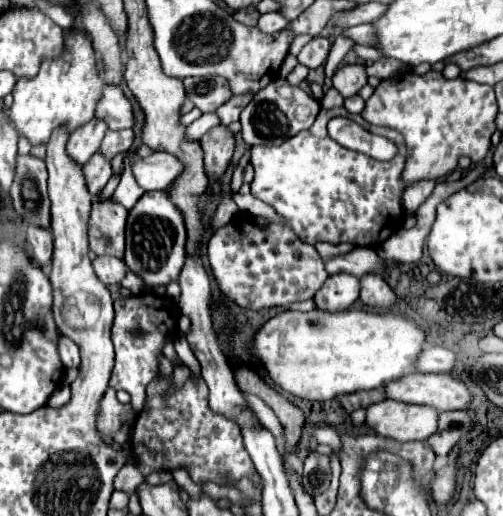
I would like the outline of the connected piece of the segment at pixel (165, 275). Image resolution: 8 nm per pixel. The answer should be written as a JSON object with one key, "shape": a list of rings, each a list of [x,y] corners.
{"shape":[[[146,192],[130,210],[126,226],[126,266],[140,276],[148,286],[168,286],[174,282],[184,266],[186,256],[186,226],[180,208],[172,202],[168,192]]]}

